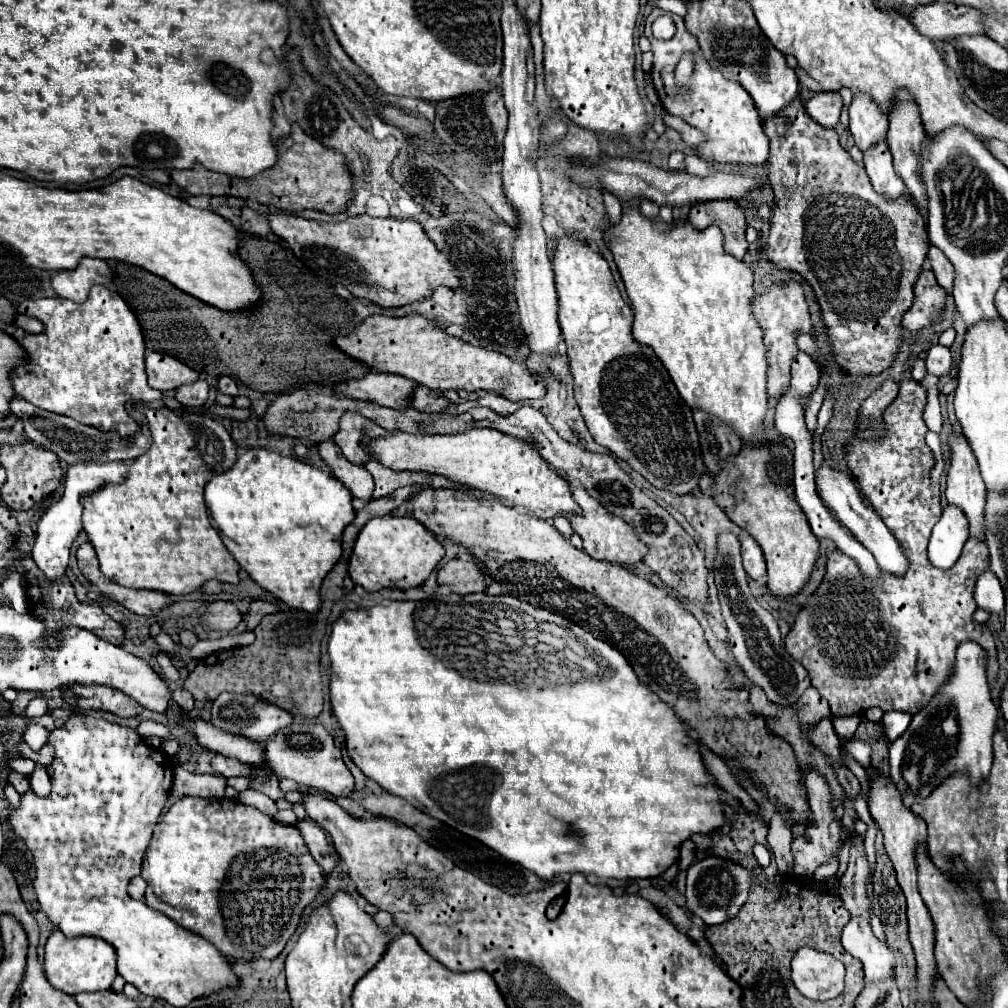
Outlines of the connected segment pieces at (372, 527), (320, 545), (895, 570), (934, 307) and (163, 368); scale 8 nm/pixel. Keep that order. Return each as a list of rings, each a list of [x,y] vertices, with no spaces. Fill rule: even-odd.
[[[380,516],[372,518],[360,530],[348,562],[348,576],[354,584],[360,584],[366,590],[380,590],[384,586],[396,586],[406,590],[422,584],[442,560],[442,556],[444,546],[432,536],[426,526],[418,524],[418,520]]]
[[[250,448],[238,456],[230,470],[212,476],[204,498],[212,527],[222,534],[224,546],[252,580],[290,608],[316,612],[320,606],[320,584],[342,556],[342,530],[354,520],[350,490],[332,474],[300,460],[264,448]]]
[[[826,464],[818,470],[816,474],[816,484],[818,484],[818,490],[822,492],[822,498],[824,502],[836,510],[838,518],[856,534],[856,538],[874,554],[876,562],[880,564],[880,568],[888,574],[894,574],[894,576],[904,576],[906,570],[908,570],[908,560],[898,544],[898,540],[894,538],[894,534],[886,528],[886,524],[882,522],[882,518],[868,506],[864,506],[862,498],[860,498],[860,492],[856,488],[856,484],[852,482],[852,478],[844,472],[838,472],[838,470],[832,470],[828,468]]]
[[[922,270],[914,284],[914,302],[902,318],[902,328],[920,330],[933,323],[944,308],[946,292],[936,282],[932,270]]]
[[[162,352],[146,354],[146,376],[148,384],[158,390],[174,390],[198,380],[198,372]]]

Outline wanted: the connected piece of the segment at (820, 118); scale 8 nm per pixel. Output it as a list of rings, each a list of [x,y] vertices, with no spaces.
[[[816,94],[804,104],[804,108],[808,116],[812,116],[812,120],[816,120],[820,126],[834,128],[840,122],[842,98],[840,94]]]

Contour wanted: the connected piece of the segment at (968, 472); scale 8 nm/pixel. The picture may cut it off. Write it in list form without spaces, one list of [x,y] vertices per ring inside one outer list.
[[[950,434],[948,444],[952,448],[952,458],[950,458],[950,470],[948,470],[948,478],[946,478],[946,492],[944,492],[946,500],[948,500],[948,504],[962,508],[962,512],[966,514],[968,524],[970,524],[970,536],[986,542],[986,534],[984,534],[986,524],[982,522],[984,506],[986,506],[986,486],[980,478],[976,458],[974,458],[974,454],[962,434]]]

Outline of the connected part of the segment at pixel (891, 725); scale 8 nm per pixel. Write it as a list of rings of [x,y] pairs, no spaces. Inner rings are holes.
[[[890,711],[884,712],[882,716],[882,728],[884,728],[884,736],[894,742],[898,740],[898,736],[902,736],[902,732],[906,732],[908,724],[912,720],[912,715],[905,712]]]

